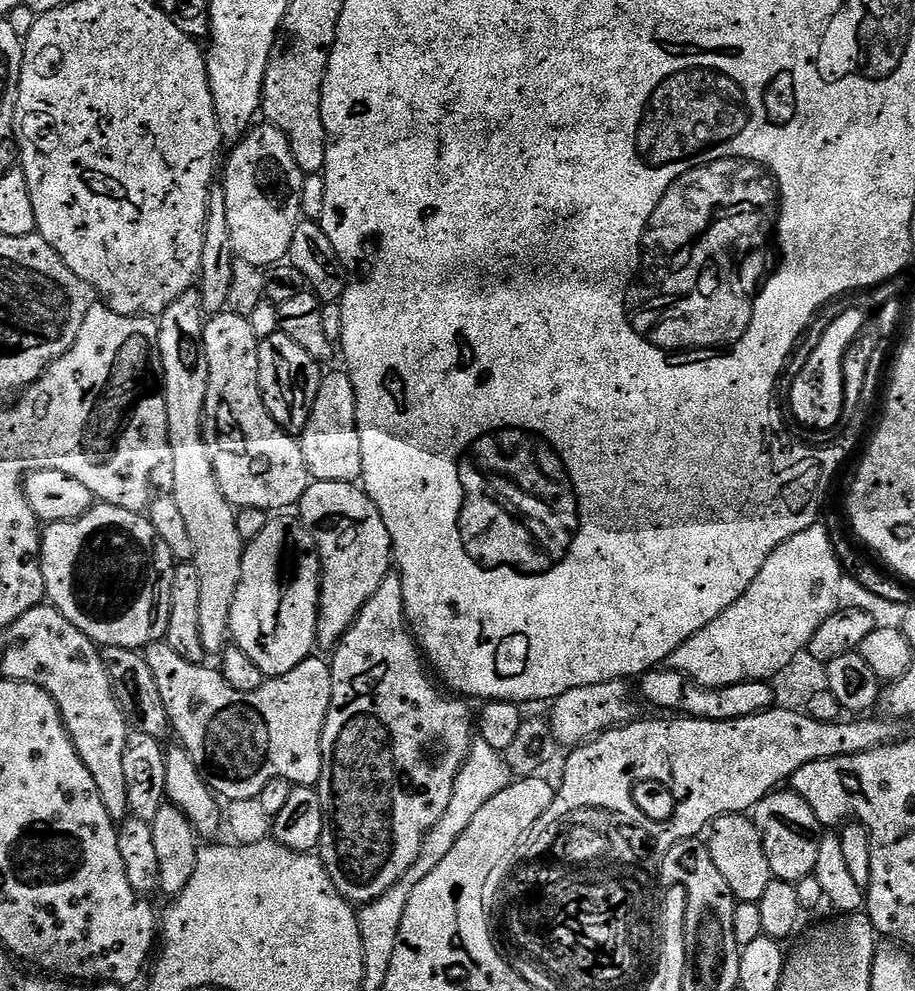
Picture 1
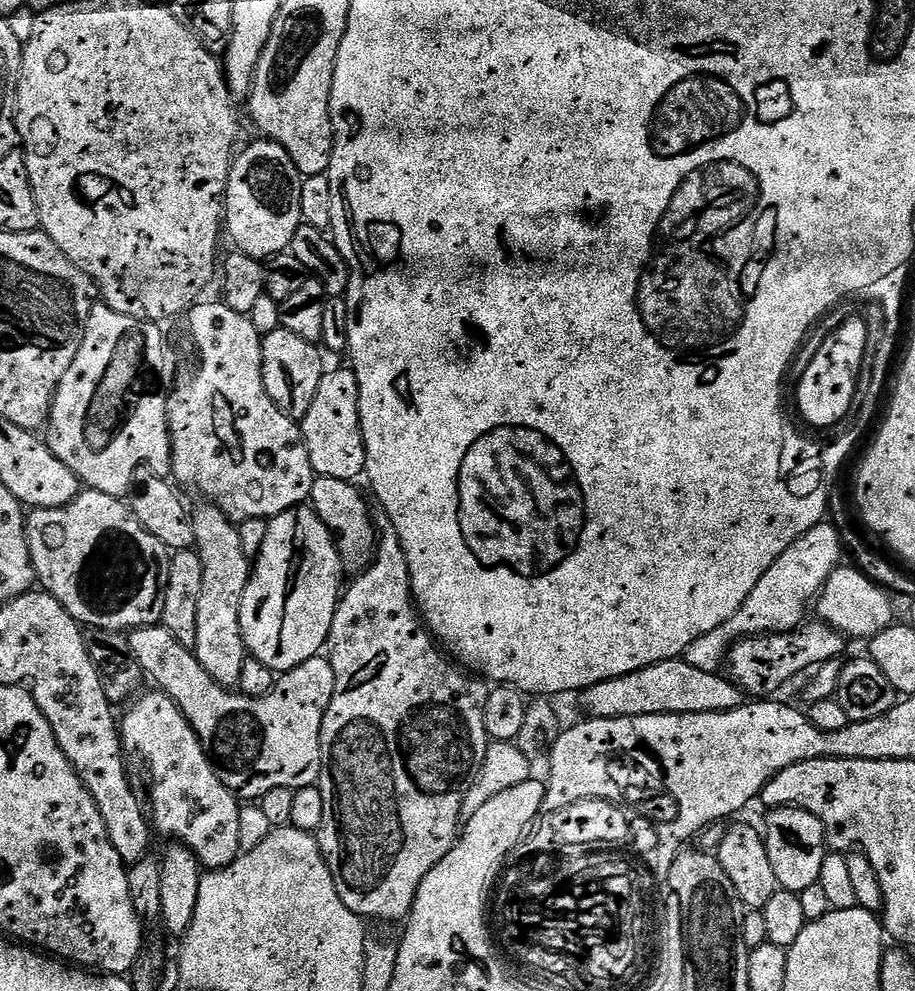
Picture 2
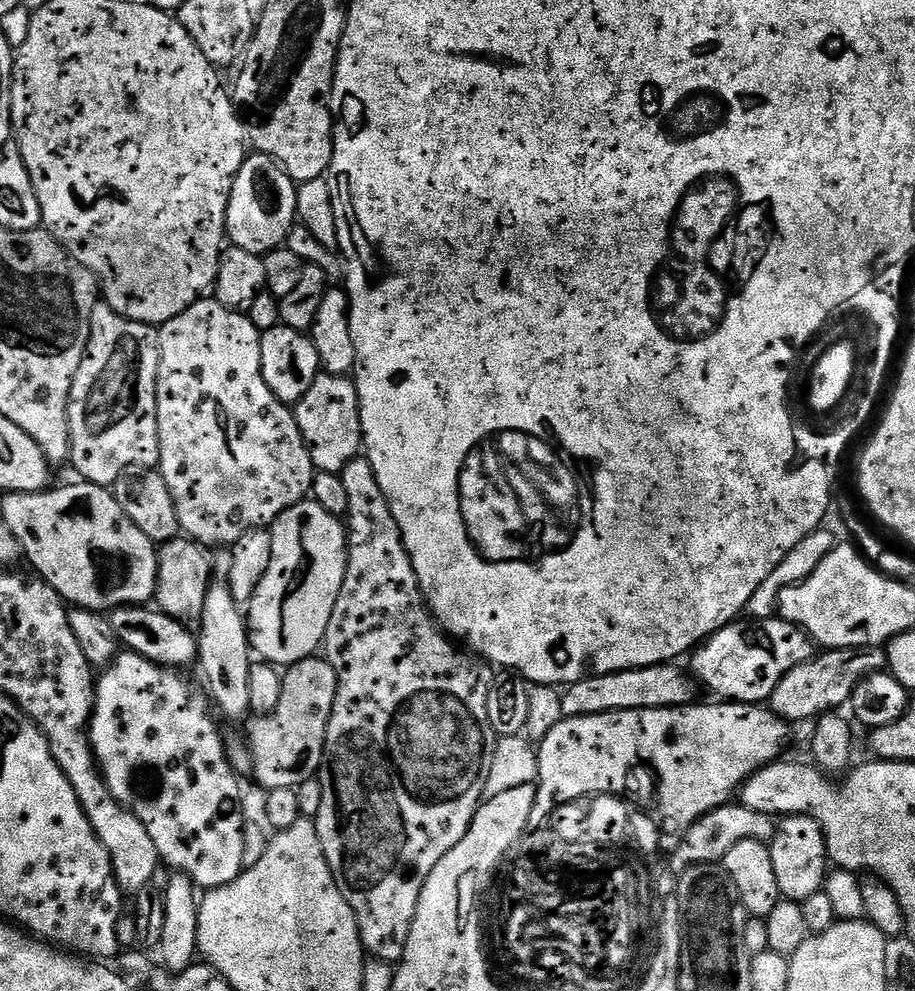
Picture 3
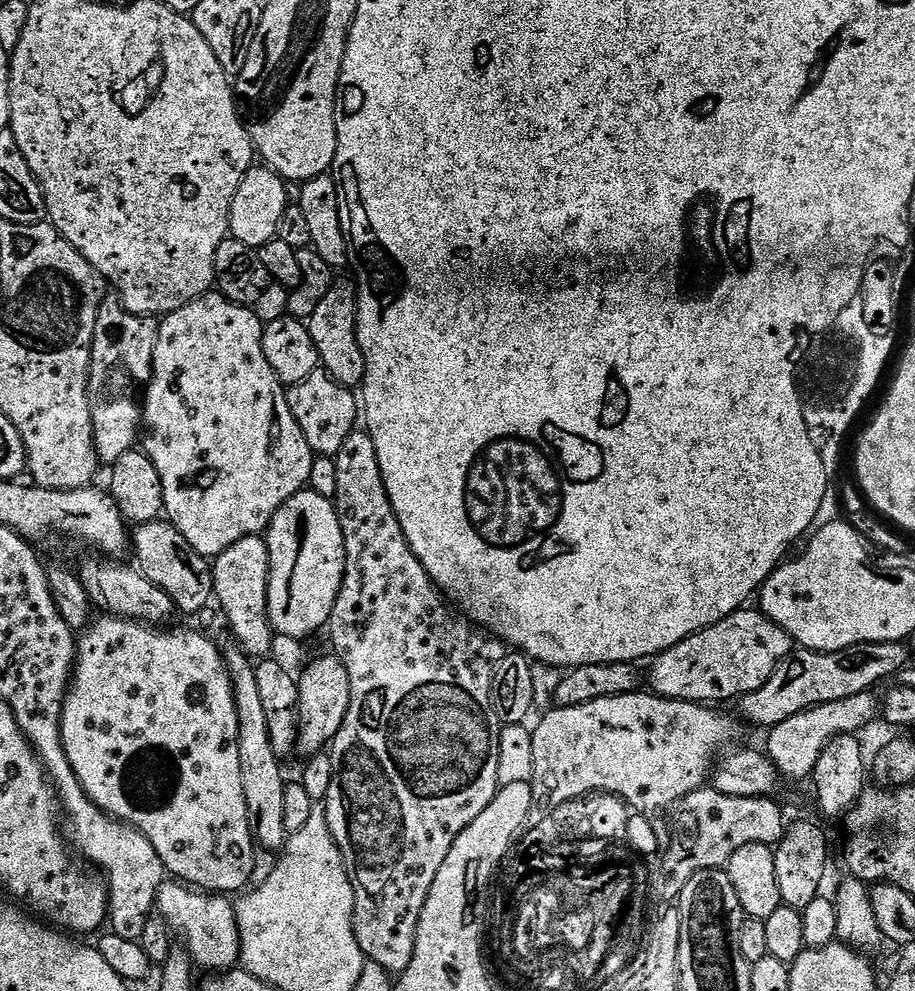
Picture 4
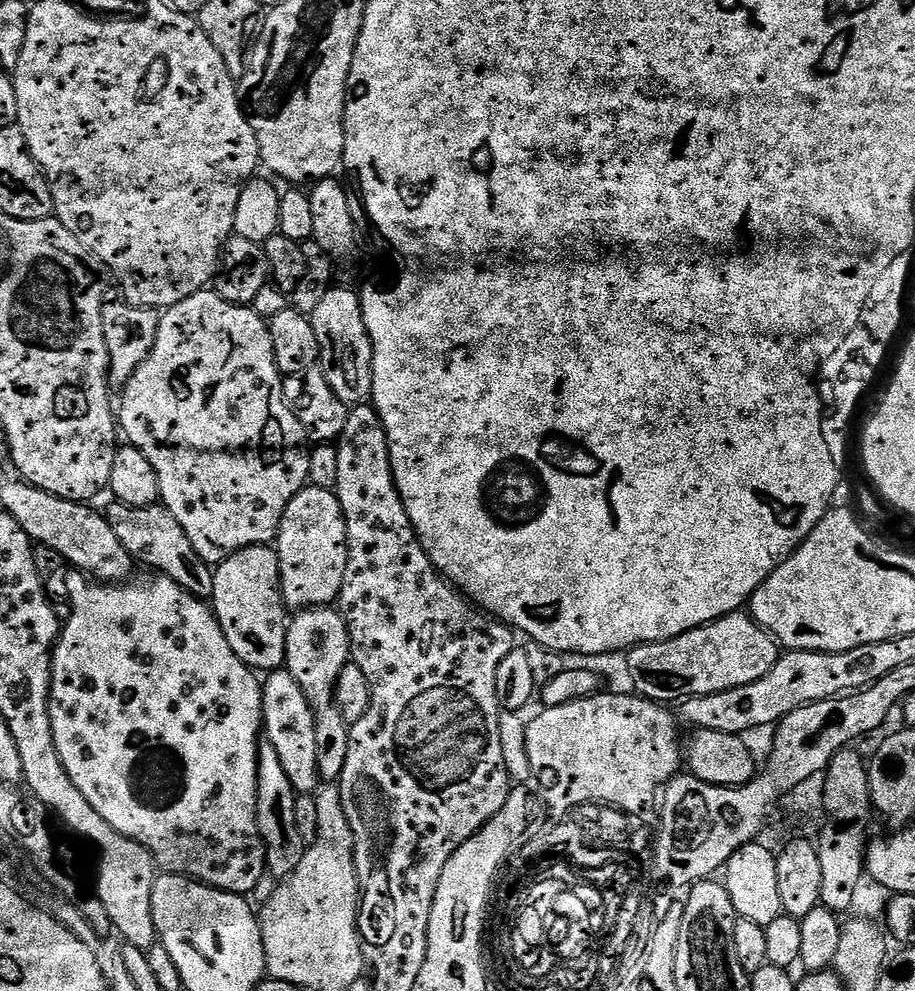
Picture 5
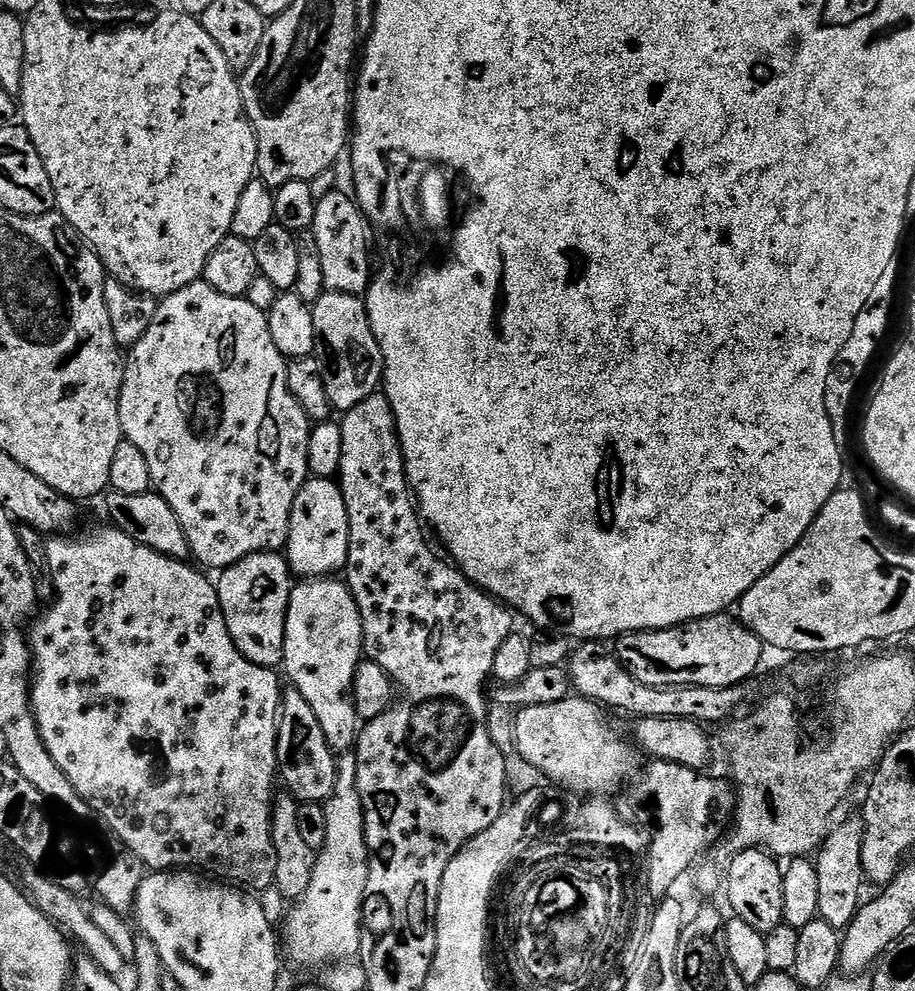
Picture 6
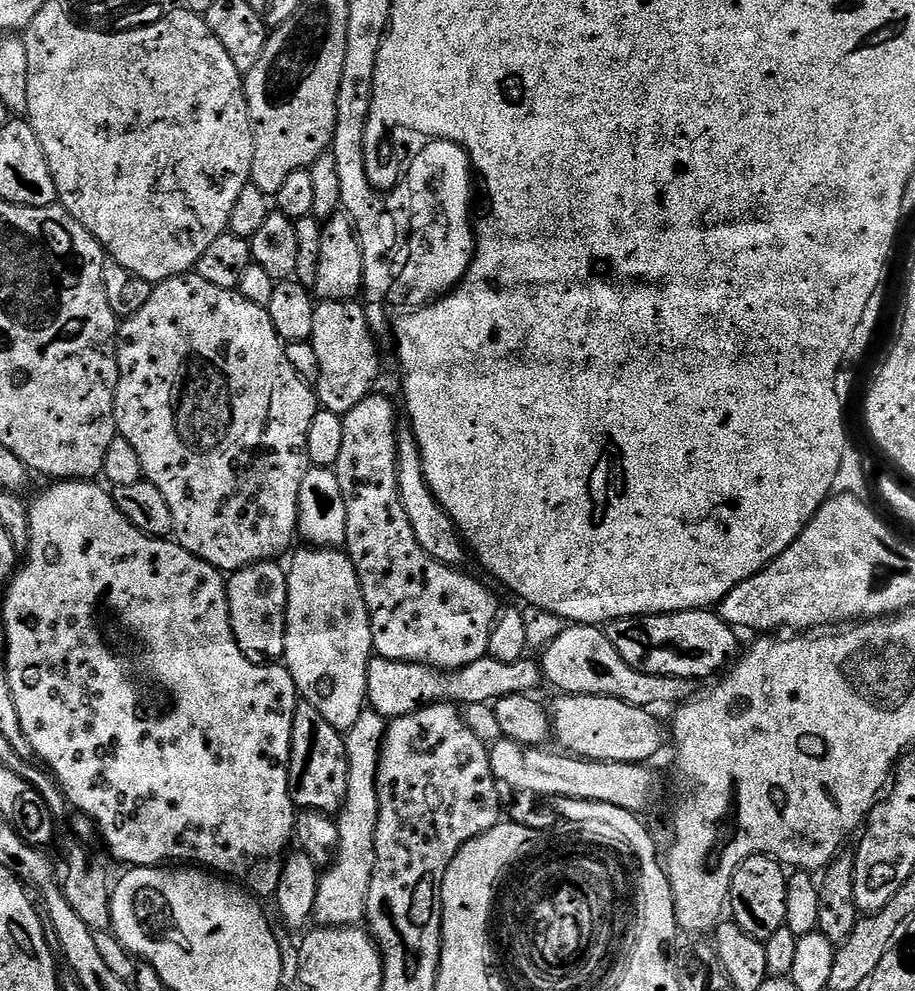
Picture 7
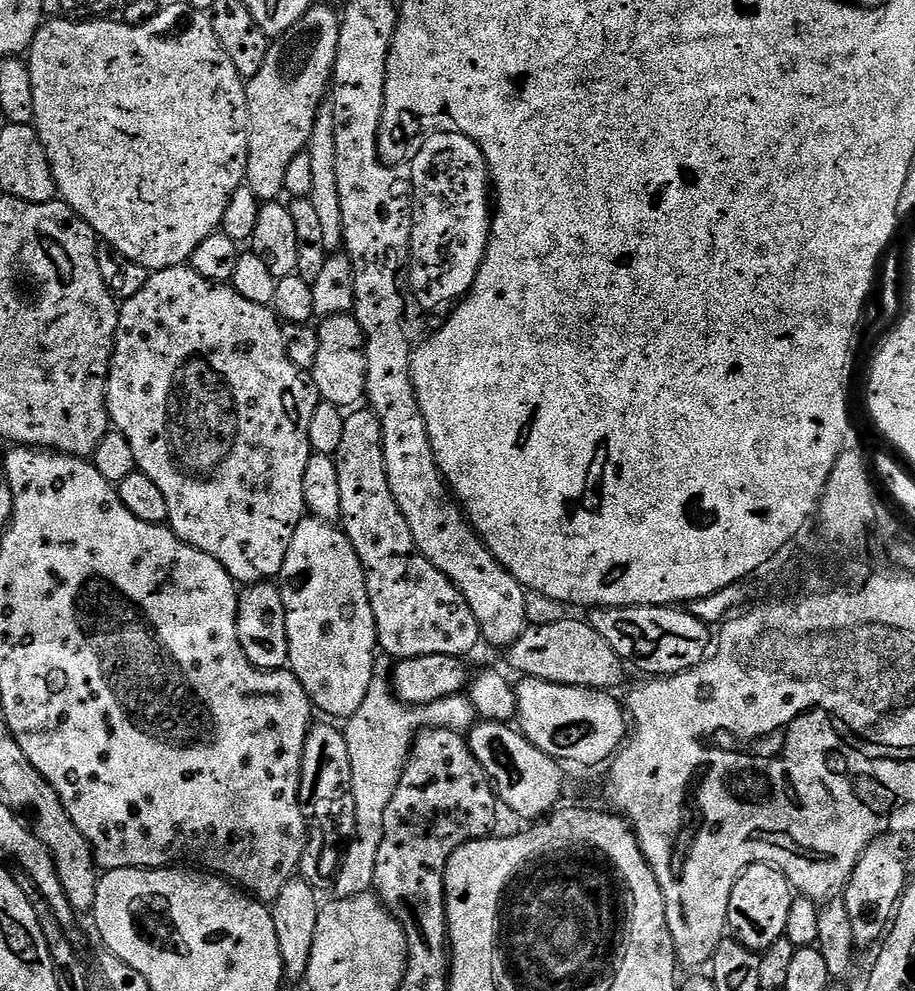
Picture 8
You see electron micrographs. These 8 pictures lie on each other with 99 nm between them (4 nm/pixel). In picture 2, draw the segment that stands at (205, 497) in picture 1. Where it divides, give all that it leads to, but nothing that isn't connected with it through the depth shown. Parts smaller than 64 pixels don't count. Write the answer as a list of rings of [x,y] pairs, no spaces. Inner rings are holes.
[[[204,506],[208,508],[195,509],[192,512],[192,525],[194,526],[194,538],[196,539],[196,551],[202,558],[202,594],[198,597],[198,642],[195,646],[196,657],[201,666],[206,670],[206,674],[210,674],[210,678],[214,678],[214,682],[218,682],[223,688],[235,689],[242,678],[242,662],[246,655],[244,639],[242,638],[242,626],[240,625],[240,611],[242,610],[242,594],[248,585],[248,577],[250,575],[250,558],[246,554],[246,550],[242,550],[242,538],[240,537],[239,527],[229,518],[221,508],[215,506]]]

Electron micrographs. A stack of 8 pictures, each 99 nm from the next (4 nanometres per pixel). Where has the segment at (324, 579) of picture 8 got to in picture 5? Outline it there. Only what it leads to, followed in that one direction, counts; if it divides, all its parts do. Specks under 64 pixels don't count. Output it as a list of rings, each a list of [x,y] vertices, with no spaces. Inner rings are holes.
[[[321,606],[319,608],[305,608],[297,611],[296,616],[287,621],[288,633],[286,634],[286,658],[284,663],[290,674],[294,674],[294,682],[302,686],[306,698],[312,707],[312,713],[316,715],[316,741],[318,742],[318,760],[316,769],[321,781],[325,785],[332,786],[339,781],[342,774],[342,766],[346,766],[346,750],[348,749],[348,729],[344,716],[334,703],[334,687],[336,679],[342,674],[342,670],[350,663],[348,650],[348,627],[344,617],[332,606]]]

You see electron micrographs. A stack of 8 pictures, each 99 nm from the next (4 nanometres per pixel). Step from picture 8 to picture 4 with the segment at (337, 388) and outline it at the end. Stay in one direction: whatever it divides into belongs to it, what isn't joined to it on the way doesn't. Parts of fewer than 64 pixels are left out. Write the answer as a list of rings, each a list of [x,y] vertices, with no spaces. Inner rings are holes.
[[[348,282],[348,284],[333,283],[328,291],[324,293],[322,302],[318,302],[318,306],[314,310],[314,314],[306,321],[308,325],[308,333],[314,342],[314,346],[320,355],[320,362],[323,371],[327,372],[332,379],[337,380],[339,384],[343,384],[346,388],[353,390],[359,389],[364,382],[364,355],[360,349],[358,342],[358,334],[356,333],[356,285]]]

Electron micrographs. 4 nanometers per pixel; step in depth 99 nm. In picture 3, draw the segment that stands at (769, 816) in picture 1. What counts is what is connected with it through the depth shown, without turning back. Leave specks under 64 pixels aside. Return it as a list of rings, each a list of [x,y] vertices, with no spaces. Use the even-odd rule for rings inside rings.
[[[785,816],[776,824],[776,833],[770,841],[774,874],[778,877],[778,890],[785,900],[803,902],[824,887],[830,868],[828,842],[824,831],[813,816]]]

